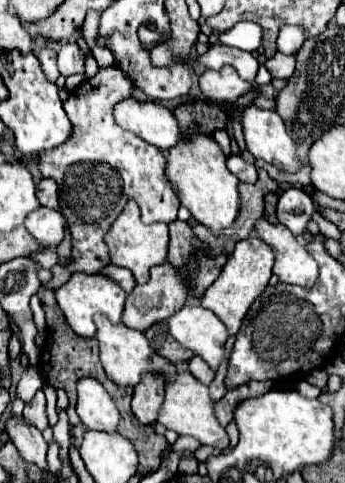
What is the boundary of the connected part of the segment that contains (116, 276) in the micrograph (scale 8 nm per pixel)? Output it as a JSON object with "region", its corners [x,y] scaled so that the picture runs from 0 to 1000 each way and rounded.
{"region":[[[310,549],[299,553],[299,561],[287,561],[293,569],[310,569],[316,578],[328,578],[351,598],[362,598],[368,607],[380,607],[380,598],[391,594],[391,578],[386,578],[386,565],[374,557],[345,557],[333,549]]]}

